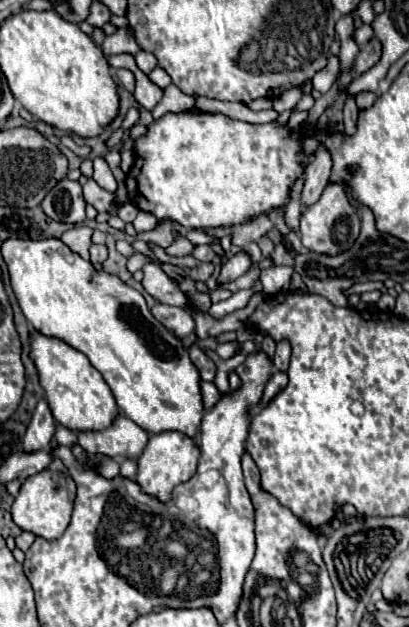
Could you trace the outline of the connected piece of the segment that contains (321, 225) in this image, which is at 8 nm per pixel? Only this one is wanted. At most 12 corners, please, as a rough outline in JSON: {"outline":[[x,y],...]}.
{"outline":[[327,185],[301,215],[309,251],[339,255],[359,237],[341,185]]}

